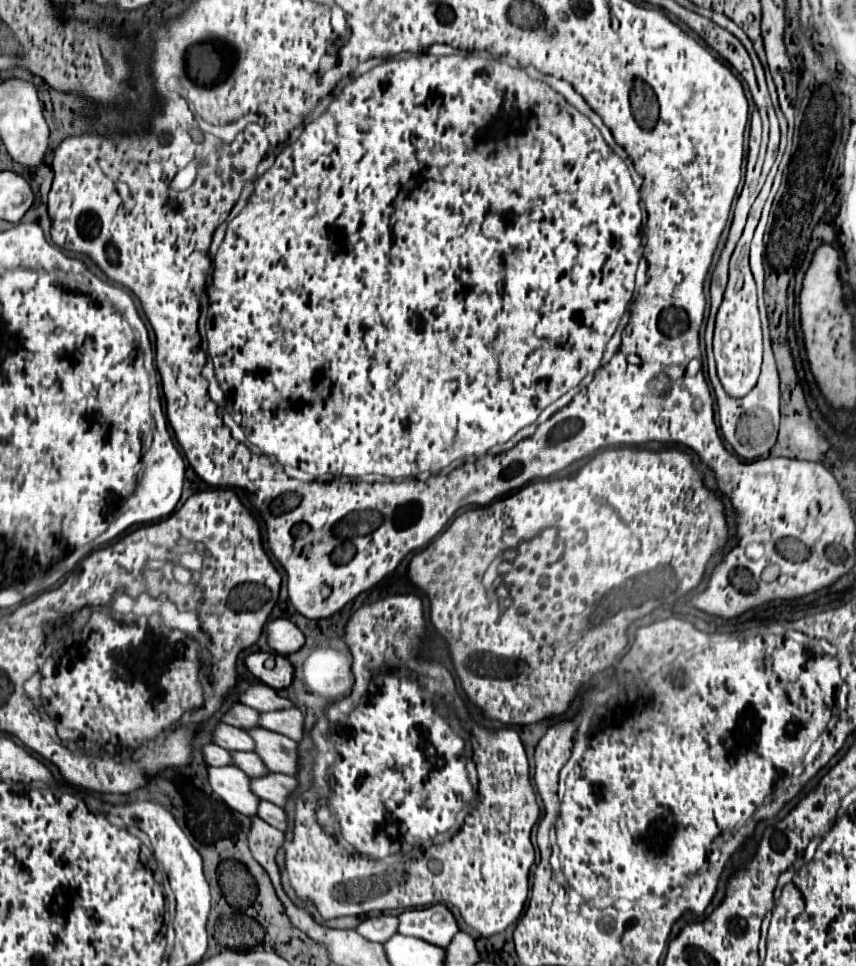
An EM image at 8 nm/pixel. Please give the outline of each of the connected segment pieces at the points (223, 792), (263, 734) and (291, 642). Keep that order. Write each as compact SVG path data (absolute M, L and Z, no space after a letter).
M208 766L208 782L212 790L234 810L240 814L256 814L258 796L250 790L250 778L242 774L236 766Z
M246 728L246 734L254 740L254 752L266 764L270 772L296 774L296 742L266 728Z
M276 618L268 622L268 646L278 654L292 654L300 650L304 642L304 634L286 618Z

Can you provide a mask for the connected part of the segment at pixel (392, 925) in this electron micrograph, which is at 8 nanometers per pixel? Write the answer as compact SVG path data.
M372 916L372 918L364 918L354 930L370 940L370 942L386 942L386 938L390 938L396 932L398 926L398 918L396 916Z

